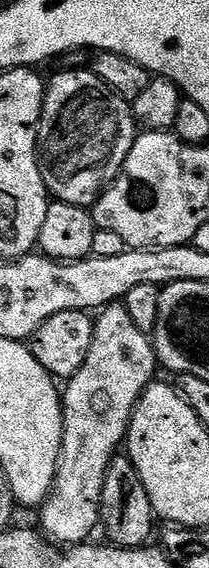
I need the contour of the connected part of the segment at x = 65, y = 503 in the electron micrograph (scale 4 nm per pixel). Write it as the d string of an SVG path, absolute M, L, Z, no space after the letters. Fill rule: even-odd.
M114 302L102 309L93 321L93 341L91 350L87 350L87 362L79 366L79 370L64 385L61 397L61 413L63 414L63 438L59 450L59 462L55 470L55 478L47 498L39 506L41 512L40 531L45 540L53 546L72 546L86 543L93 531L98 531L101 523L101 495L103 494L103 478L107 466L118 455L117 448L126 443L129 435L129 423L133 408L142 392L154 383L153 371L158 371L157 356L153 352L153 341L146 333L131 322L124 305Z

